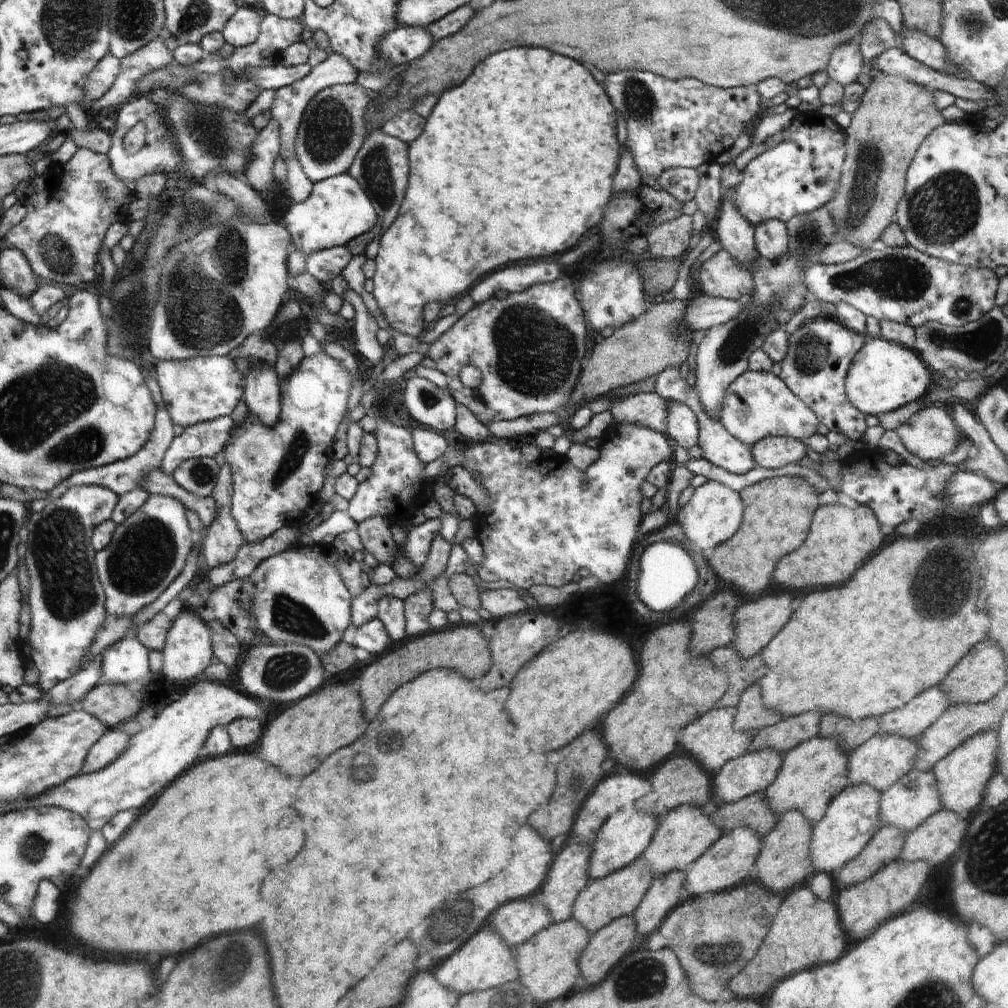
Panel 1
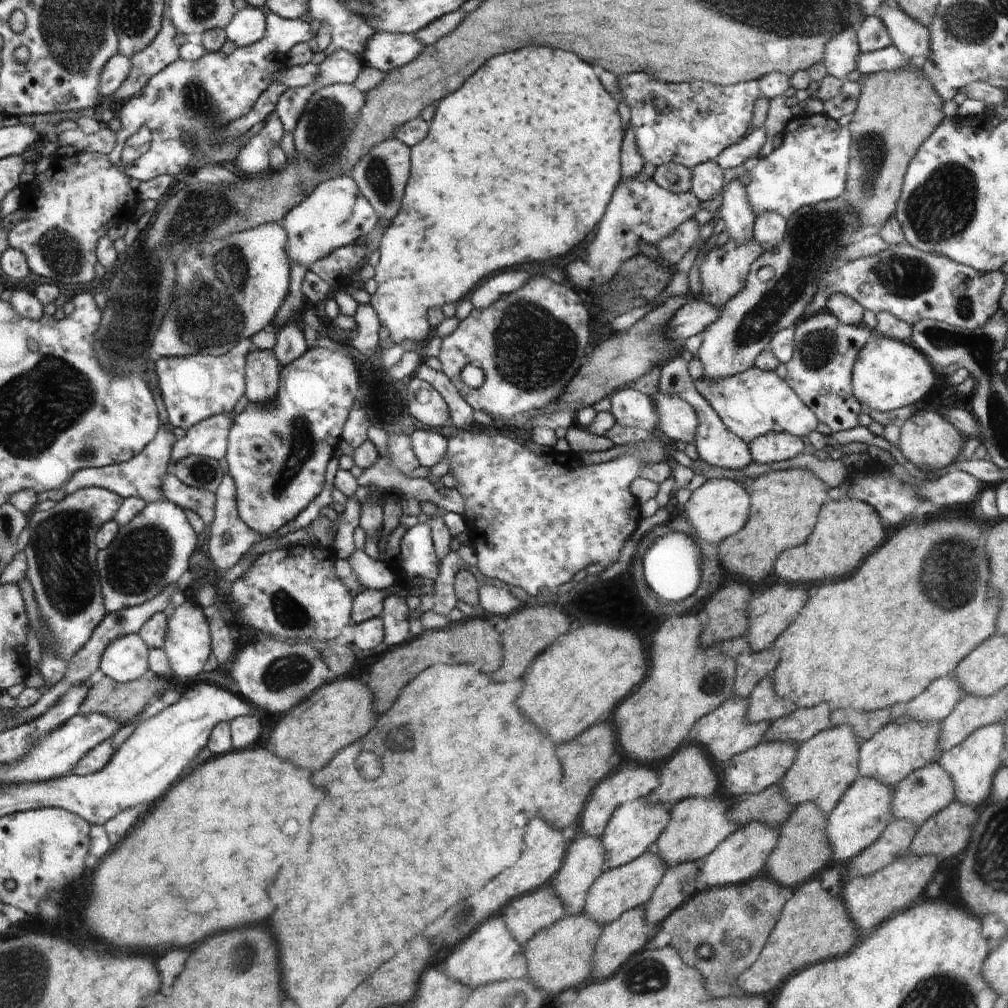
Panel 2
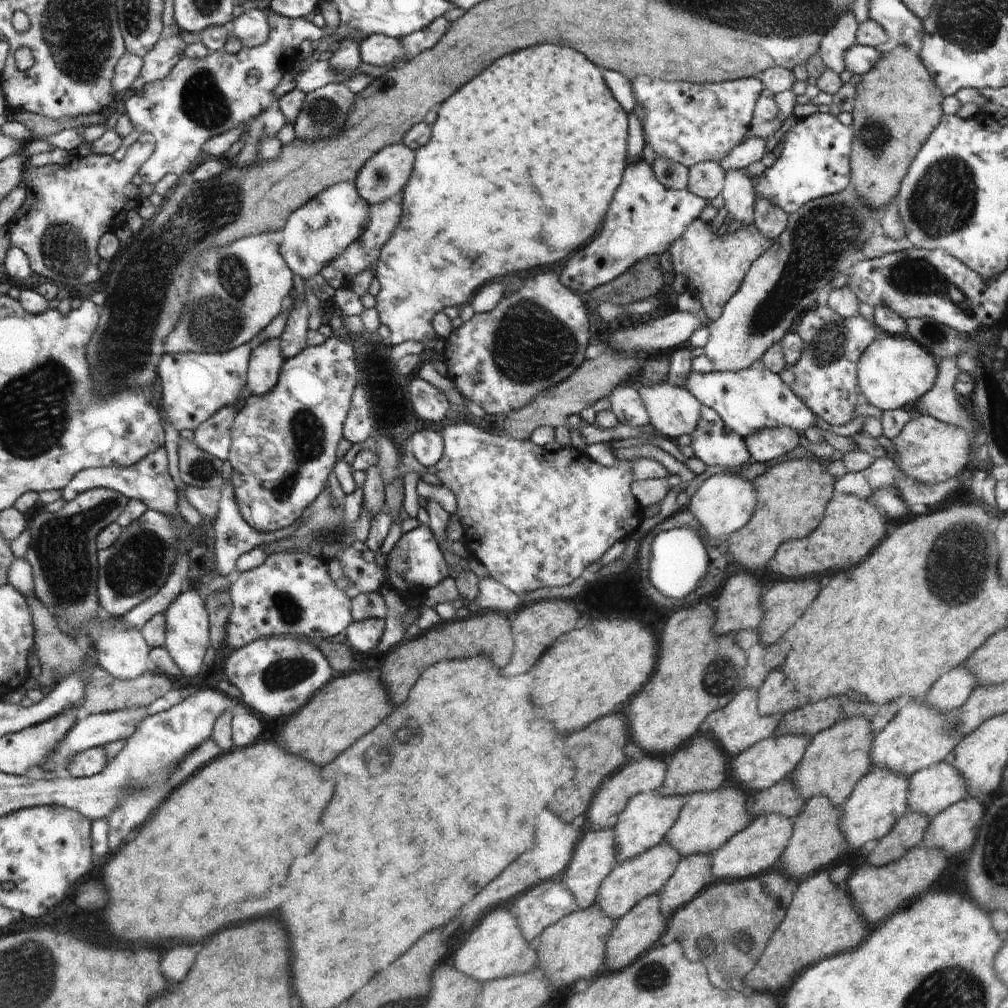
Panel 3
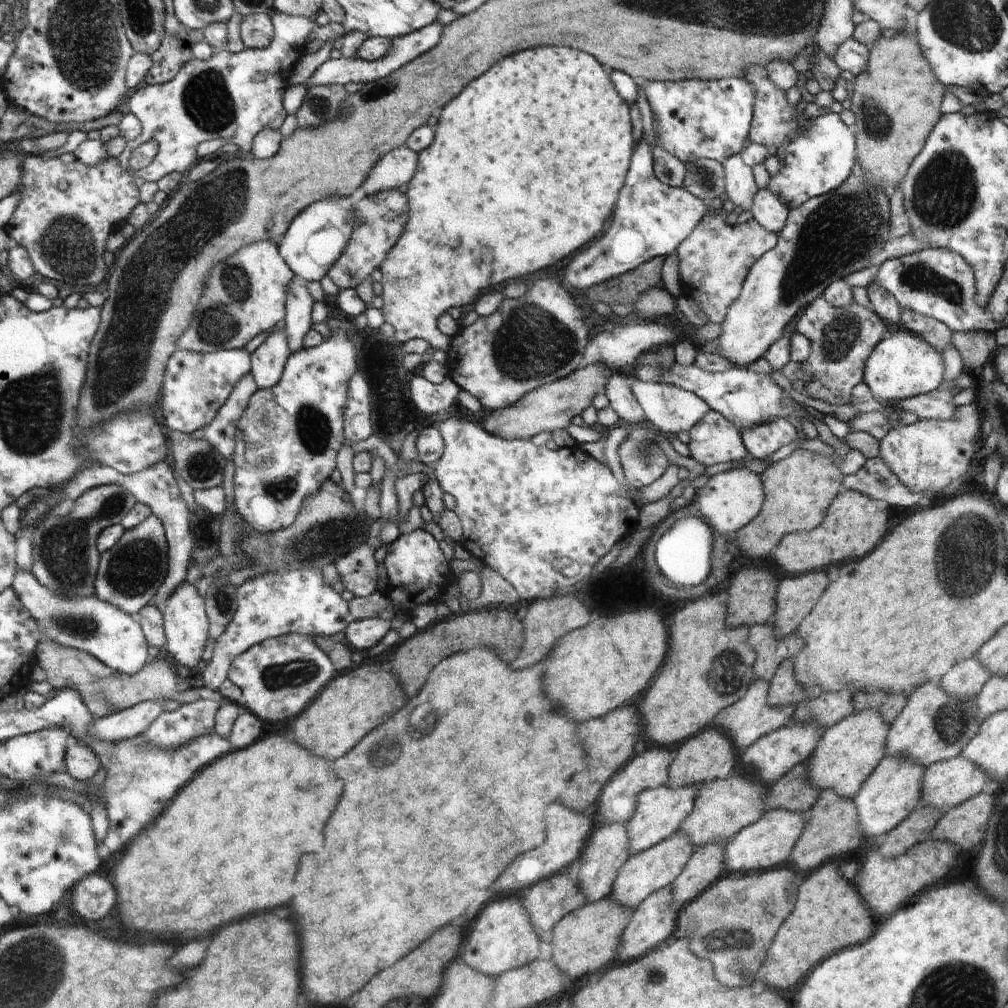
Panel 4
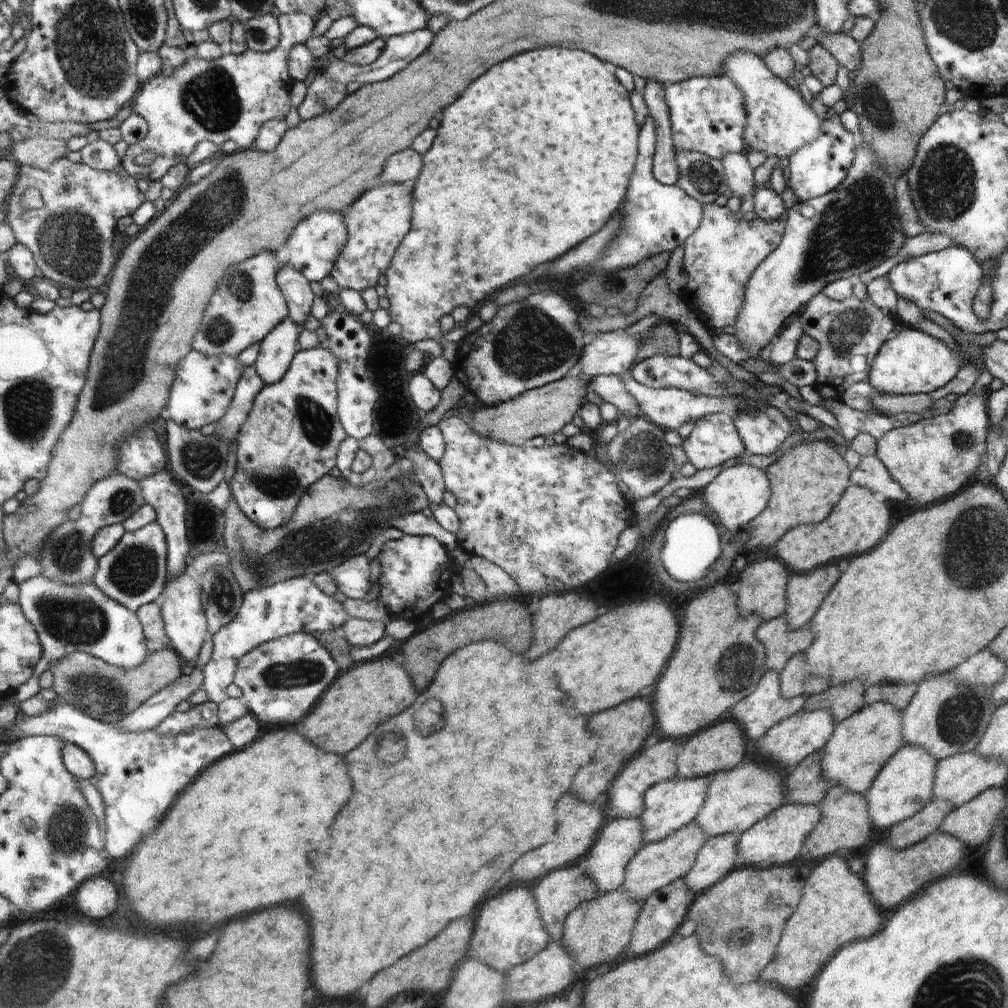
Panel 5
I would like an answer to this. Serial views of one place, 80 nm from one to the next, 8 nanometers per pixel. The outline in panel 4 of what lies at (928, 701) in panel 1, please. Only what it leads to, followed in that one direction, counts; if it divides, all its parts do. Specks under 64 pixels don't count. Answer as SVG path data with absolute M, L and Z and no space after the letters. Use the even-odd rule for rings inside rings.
M974 656L953 664L938 680L938 684L945 693L969 698L970 695L977 695L992 675L991 670Z

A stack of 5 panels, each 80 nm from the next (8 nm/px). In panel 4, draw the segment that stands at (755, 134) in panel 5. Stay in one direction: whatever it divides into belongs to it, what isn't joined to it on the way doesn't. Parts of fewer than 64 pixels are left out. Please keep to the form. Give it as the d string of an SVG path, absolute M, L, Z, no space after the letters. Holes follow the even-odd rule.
M749 64L741 72L741 78L748 81L753 88L753 120L750 127L748 140L749 144L756 147L778 148L778 146L788 146L798 137L803 137L809 130L809 120L803 114L798 114L796 107L790 104L785 95L786 90L774 84L768 76L768 72L762 65Z

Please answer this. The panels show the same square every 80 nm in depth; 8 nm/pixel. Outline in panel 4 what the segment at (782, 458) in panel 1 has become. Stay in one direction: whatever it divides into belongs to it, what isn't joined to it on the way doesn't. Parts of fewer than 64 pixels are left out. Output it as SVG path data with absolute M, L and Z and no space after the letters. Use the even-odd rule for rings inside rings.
M780 417L769 423L742 429L742 436L750 454L758 460L766 460L776 450L790 444L796 438L796 430L788 419Z

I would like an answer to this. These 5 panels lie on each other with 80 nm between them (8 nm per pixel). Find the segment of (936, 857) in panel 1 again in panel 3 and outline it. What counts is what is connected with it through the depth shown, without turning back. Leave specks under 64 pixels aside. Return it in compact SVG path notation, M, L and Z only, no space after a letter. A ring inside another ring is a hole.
M968 797L931 817L922 846L942 849L946 854L968 852L975 843L986 808L976 797Z

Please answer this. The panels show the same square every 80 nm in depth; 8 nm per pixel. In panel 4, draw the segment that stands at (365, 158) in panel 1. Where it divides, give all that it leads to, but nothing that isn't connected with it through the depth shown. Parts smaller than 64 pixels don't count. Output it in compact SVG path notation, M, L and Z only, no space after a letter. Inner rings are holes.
M396 148L390 156L382 156L382 164L374 168L374 176L358 188L356 196L362 198L374 192L400 189L414 176L418 166L418 154L408 148Z

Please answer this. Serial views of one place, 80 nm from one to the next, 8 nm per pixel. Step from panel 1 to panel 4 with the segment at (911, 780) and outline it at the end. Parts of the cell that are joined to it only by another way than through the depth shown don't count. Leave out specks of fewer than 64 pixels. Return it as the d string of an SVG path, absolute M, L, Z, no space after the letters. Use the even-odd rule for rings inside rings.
M962 756L943 760L926 767L922 801L945 813L974 798L992 780L989 772Z

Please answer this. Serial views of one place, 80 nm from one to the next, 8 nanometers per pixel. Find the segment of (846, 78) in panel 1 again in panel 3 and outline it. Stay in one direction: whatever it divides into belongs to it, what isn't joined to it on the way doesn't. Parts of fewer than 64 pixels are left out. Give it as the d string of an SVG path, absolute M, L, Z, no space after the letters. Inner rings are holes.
M852 7L834 20L832 28L826 32L820 44L820 58L826 67L838 74L846 69L846 52L856 44L859 27L860 24L854 19Z

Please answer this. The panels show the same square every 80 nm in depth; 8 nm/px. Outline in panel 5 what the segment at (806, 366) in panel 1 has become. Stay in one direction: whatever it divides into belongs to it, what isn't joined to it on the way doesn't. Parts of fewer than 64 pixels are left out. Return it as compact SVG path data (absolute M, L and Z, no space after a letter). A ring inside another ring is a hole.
M820 292L810 299L810 302L802 308L797 317L803 324L805 334L817 340L819 344L818 354L812 360L817 372L817 380L813 384L814 388L824 398L840 402L843 402L842 396L852 384L866 381L869 378L869 372L872 371L878 351L886 344L888 334L896 328L896 324L892 320L892 314L886 314L886 311L874 304L872 299L866 298L864 302L861 302L861 298L854 294L850 295L845 301L837 301Z

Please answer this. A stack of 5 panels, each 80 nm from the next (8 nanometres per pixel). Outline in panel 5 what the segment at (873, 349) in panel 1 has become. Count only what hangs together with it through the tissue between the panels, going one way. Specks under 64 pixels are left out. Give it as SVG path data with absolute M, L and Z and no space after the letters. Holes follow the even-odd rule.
M903 326L888 343L878 351L869 372L869 383L879 391L893 395L927 394L948 384L965 364L966 358L958 356L944 341L918 328Z

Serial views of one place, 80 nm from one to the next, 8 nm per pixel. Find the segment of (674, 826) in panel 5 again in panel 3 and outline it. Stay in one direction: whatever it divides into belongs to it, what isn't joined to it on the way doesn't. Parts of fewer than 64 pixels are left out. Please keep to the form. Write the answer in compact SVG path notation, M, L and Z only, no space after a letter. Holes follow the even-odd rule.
M658 790L633 796L627 802L616 826L613 827L617 842L617 862L633 859L644 851L664 842L674 823L680 818L686 798L687 796L684 795L663 795Z

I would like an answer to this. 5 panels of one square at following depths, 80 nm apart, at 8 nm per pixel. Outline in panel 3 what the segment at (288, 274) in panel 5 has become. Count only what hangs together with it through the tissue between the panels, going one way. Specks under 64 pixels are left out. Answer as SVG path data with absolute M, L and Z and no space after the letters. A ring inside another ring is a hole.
M300 299L287 314L284 332L279 337L281 353L284 358L293 357L306 347L309 308L304 299Z

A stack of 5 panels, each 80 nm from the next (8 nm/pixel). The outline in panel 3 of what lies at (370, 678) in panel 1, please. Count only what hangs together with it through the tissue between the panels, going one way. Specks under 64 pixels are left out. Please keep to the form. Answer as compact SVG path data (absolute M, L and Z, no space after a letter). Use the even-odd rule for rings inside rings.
M487 611L485 614L470 615L461 620L456 618L440 622L422 631L420 635L398 643L384 660L380 680L389 689L389 698L397 706L409 698L409 692L413 690L417 680L433 664L445 660L466 659L474 655L486 657L498 668L504 668L512 658L514 647L513 628L505 614Z

